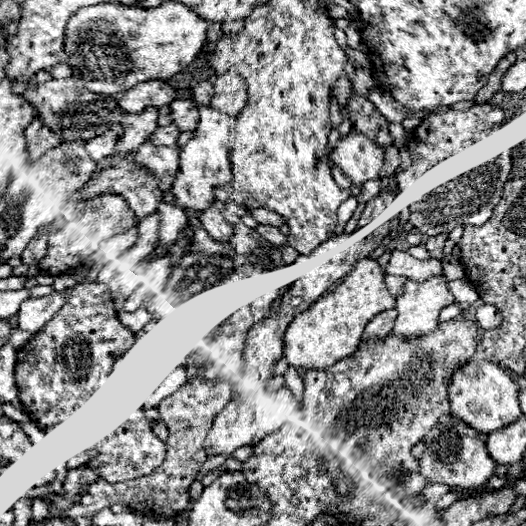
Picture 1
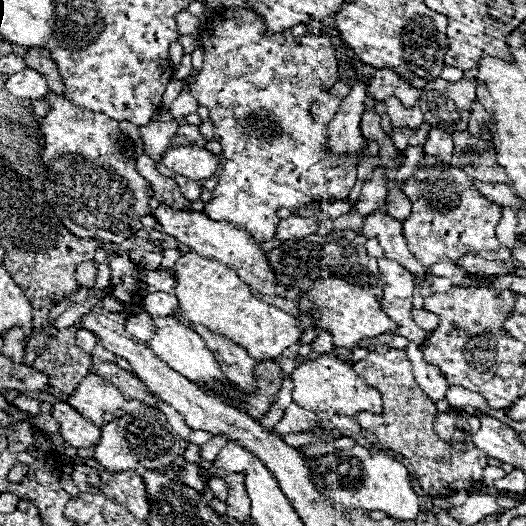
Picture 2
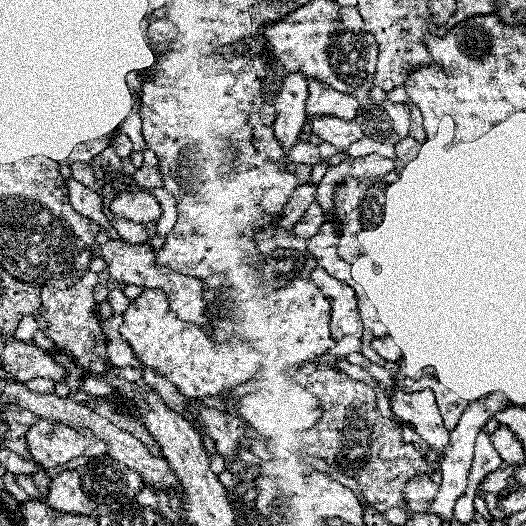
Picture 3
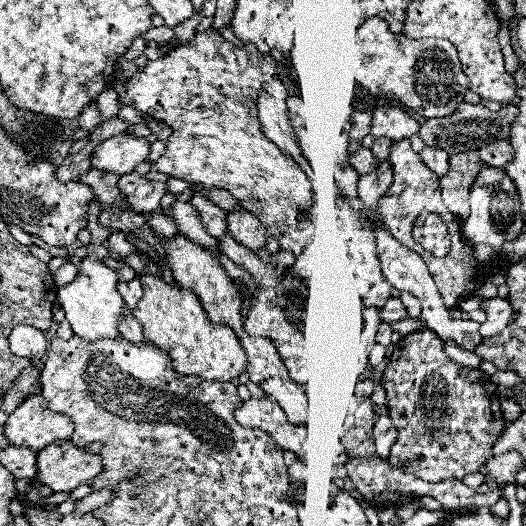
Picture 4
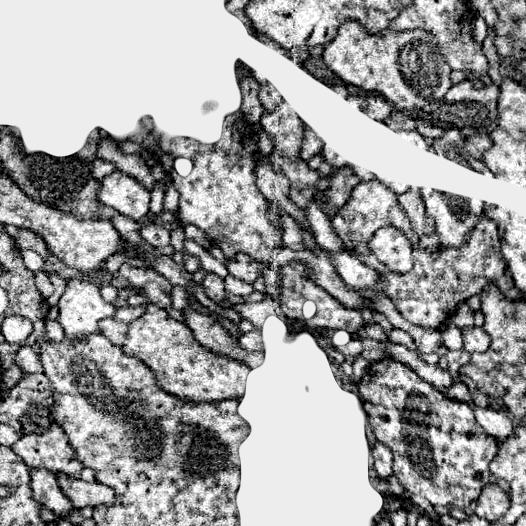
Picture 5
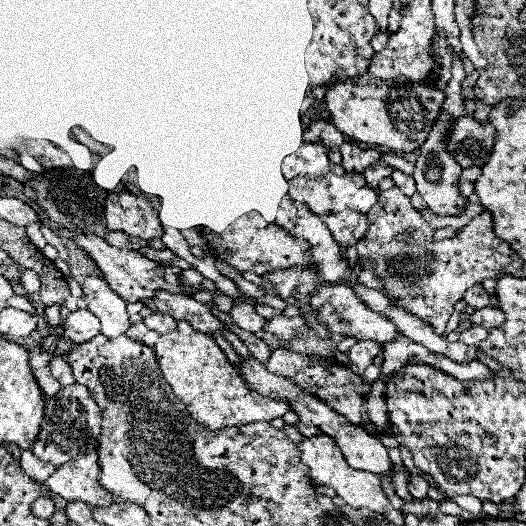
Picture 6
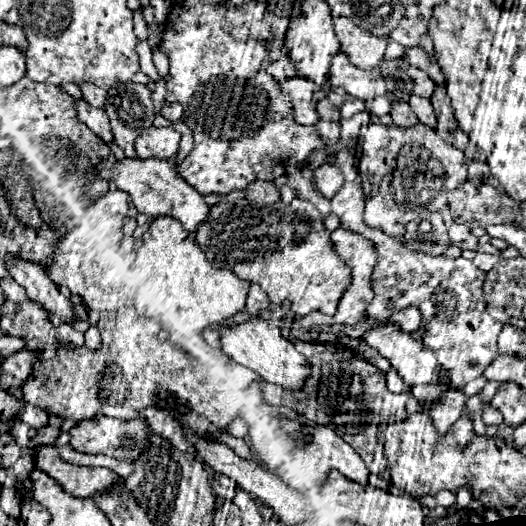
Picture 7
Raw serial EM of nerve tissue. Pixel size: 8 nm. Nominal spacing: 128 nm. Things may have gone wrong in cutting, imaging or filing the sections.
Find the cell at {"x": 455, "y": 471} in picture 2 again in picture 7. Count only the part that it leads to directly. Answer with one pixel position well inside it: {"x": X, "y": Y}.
{"x": 358, "y": 420}

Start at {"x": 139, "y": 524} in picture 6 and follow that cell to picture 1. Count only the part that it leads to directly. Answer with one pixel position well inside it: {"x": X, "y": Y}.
{"x": 461, "y": 460}

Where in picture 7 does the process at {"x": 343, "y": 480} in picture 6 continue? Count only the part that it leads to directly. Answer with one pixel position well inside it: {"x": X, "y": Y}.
{"x": 275, "y": 359}

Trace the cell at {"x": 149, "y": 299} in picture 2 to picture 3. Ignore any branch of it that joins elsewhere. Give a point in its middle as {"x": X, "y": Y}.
{"x": 120, "y": 354}

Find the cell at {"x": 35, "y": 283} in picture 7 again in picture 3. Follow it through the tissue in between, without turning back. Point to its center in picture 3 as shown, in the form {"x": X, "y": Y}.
{"x": 25, "y": 362}

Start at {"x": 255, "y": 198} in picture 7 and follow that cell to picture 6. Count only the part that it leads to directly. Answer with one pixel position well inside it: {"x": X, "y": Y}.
{"x": 285, "y": 281}

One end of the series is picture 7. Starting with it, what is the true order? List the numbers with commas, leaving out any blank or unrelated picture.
7, 3, 2, 1, 4, 5, 6

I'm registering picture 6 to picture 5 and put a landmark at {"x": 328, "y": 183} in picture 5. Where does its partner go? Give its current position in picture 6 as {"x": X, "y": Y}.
{"x": 350, "y": 181}

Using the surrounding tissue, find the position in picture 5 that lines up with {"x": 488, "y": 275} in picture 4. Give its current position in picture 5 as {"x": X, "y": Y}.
{"x": 461, "y": 296}

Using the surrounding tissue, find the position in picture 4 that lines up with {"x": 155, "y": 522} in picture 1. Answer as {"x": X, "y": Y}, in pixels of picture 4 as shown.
{"x": 394, "y": 517}

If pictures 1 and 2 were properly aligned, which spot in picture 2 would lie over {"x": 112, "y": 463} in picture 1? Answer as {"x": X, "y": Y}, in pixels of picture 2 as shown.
{"x": 482, "y": 438}

